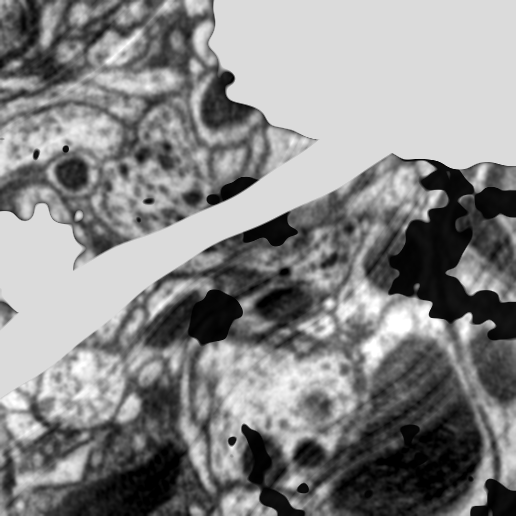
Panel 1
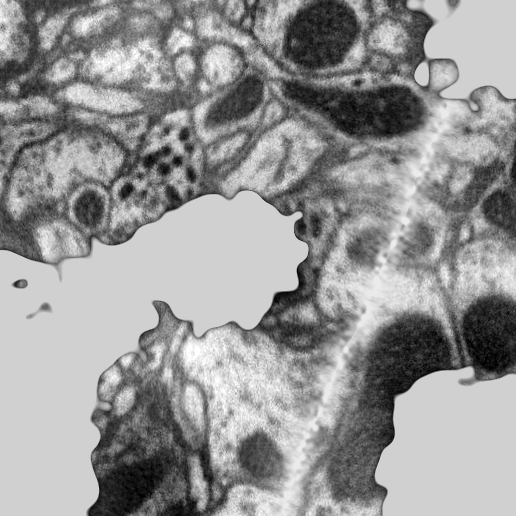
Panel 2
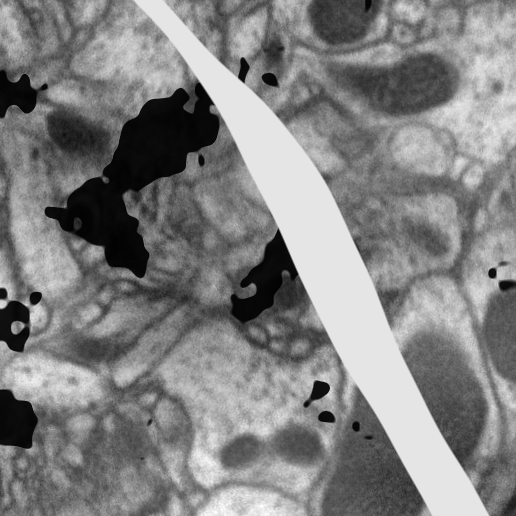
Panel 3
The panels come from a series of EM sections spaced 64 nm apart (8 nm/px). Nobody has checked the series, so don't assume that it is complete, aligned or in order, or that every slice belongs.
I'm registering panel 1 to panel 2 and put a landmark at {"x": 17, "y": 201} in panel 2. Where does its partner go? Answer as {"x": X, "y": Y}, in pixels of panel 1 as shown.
{"x": 1, "y": 159}

